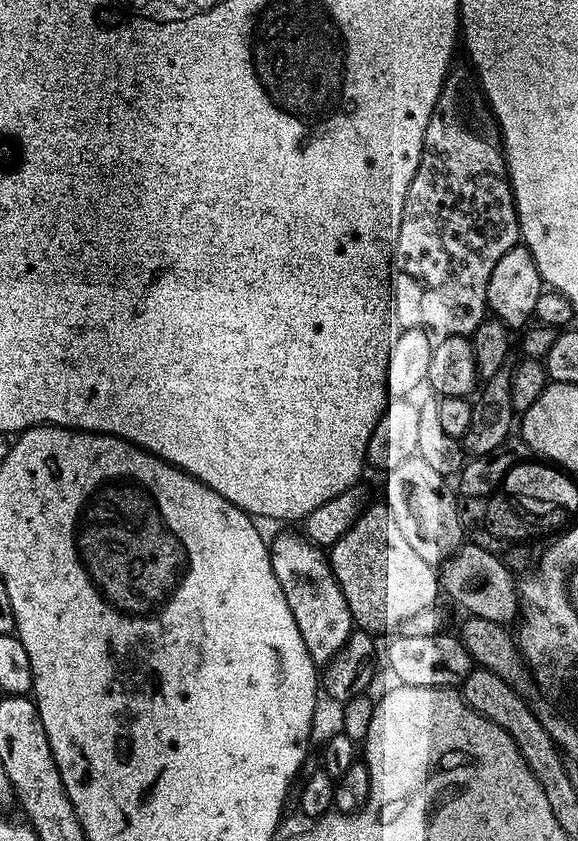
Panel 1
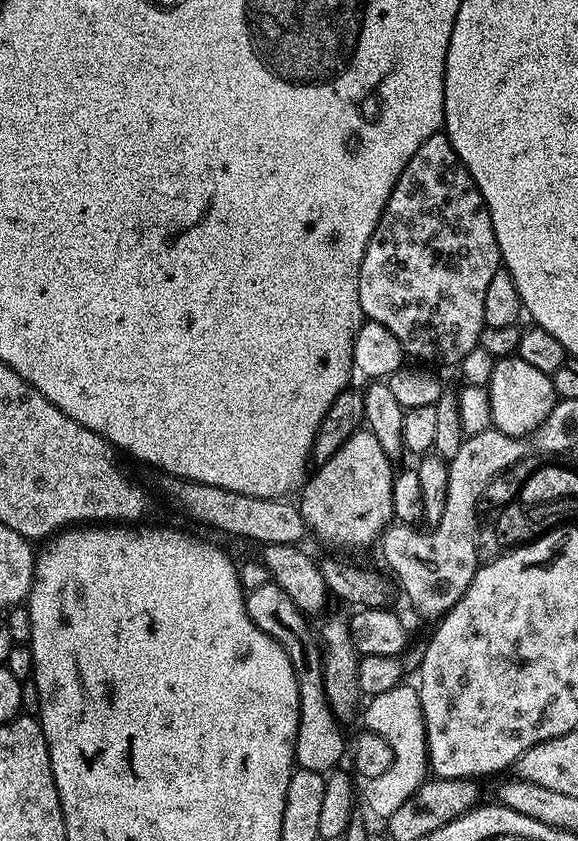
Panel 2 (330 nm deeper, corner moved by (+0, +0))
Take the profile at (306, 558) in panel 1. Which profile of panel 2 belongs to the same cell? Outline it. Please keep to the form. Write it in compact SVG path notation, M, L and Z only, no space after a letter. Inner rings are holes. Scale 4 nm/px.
M275 582L258 586L258 590L247 593L248 613L262 631L270 634L288 651L290 662L296 671L296 681L300 691L300 721L296 735L296 764L306 770L329 773L346 756L346 736L340 733L341 721L337 719L332 703L324 693L324 666L322 648L308 629L305 613Z

